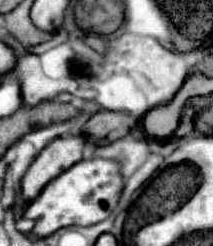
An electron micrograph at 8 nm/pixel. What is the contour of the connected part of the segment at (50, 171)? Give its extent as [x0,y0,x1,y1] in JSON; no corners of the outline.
[20,134,88,202]

